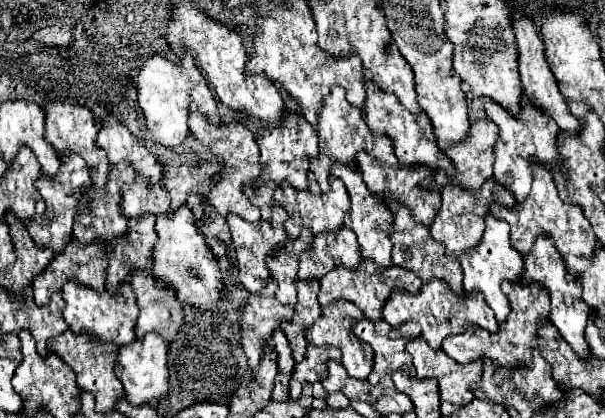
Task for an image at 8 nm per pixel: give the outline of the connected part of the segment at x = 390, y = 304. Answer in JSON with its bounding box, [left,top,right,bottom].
[382,280,498,350]

